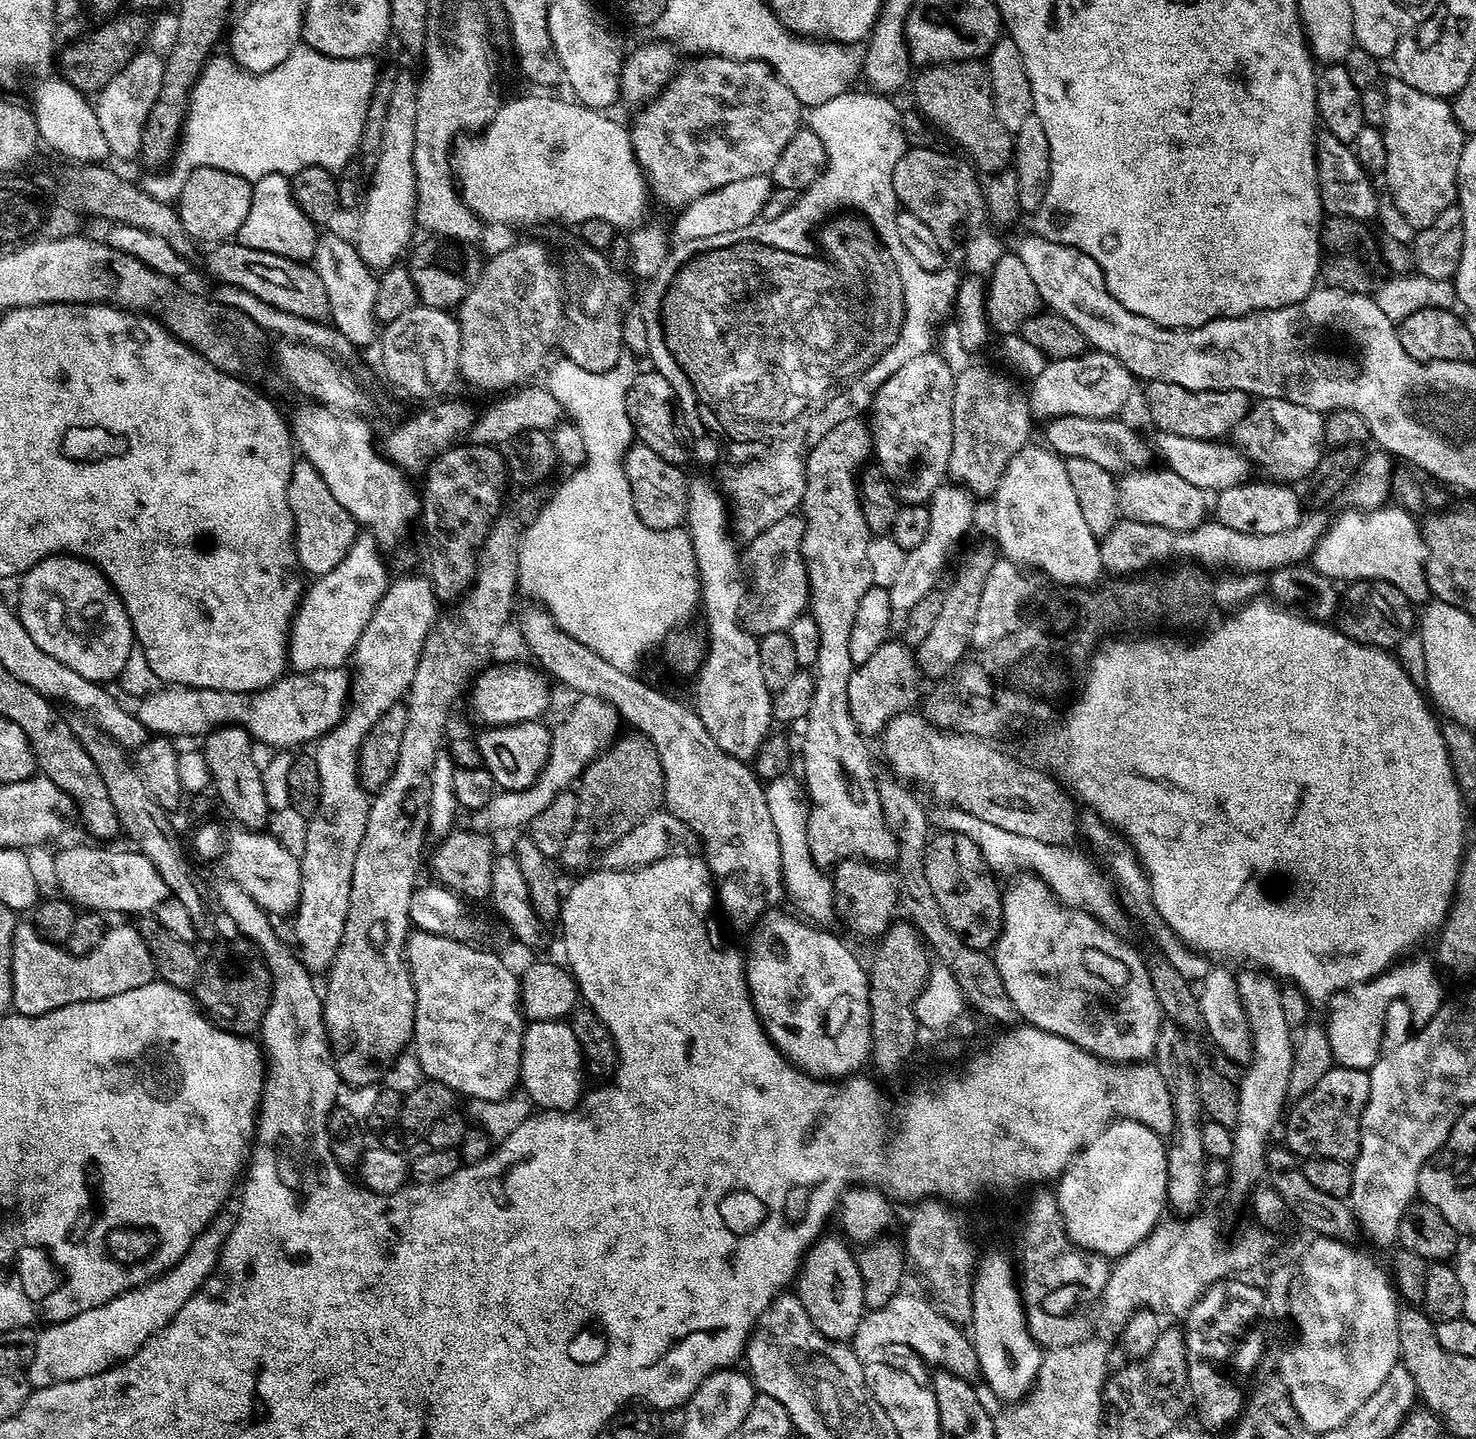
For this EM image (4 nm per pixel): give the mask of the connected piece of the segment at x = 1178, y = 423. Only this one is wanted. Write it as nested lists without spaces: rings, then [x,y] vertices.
[[[1147,381],[1148,416],[1159,431],[1178,434],[1182,438],[1220,440],[1242,422],[1248,413],[1250,397],[1242,390],[1186,390],[1186,386],[1174,386],[1174,382]]]

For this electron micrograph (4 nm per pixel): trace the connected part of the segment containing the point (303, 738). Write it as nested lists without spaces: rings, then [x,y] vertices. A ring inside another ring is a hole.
[[[343,667],[315,669],[313,672],[285,674],[275,684],[256,691],[229,690],[227,688],[190,688],[187,686],[162,686],[158,691],[139,701],[140,721],[148,727],[149,733],[169,738],[176,736],[203,737],[213,728],[225,724],[237,724],[247,730],[253,741],[269,744],[272,750],[292,750],[295,744],[308,744],[326,735],[340,721],[346,711],[346,701],[350,696],[350,676]]]

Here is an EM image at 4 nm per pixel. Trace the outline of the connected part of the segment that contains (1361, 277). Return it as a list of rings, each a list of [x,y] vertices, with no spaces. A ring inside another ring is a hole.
[[[1328,216],[1320,230],[1320,276],[1329,288],[1369,295],[1386,279],[1386,265],[1381,245],[1363,220],[1345,216]]]

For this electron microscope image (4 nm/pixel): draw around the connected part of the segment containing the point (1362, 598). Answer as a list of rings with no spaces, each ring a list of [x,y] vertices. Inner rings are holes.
[[[1354,580],[1343,589],[1338,627],[1345,636],[1357,640],[1359,644],[1385,650],[1395,649],[1406,637],[1413,635],[1417,624],[1418,612],[1412,601],[1402,594],[1402,590],[1398,590],[1398,586],[1390,586],[1390,582]]]

